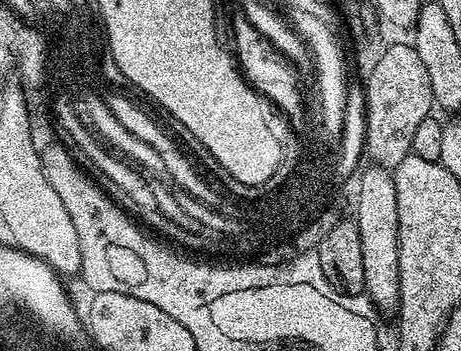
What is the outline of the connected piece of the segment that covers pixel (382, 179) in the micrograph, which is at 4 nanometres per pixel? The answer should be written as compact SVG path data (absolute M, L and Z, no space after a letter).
M370 163L369 168L362 167L361 181L357 184L357 217L355 223L359 230L359 246L363 250L364 293L373 300L378 313L396 313L399 302L399 202L395 202L395 182L390 169L380 164Z

